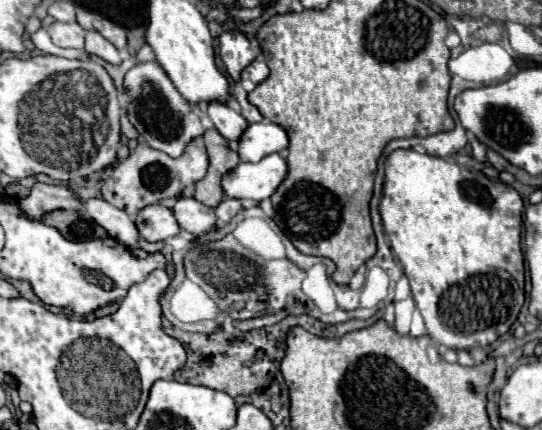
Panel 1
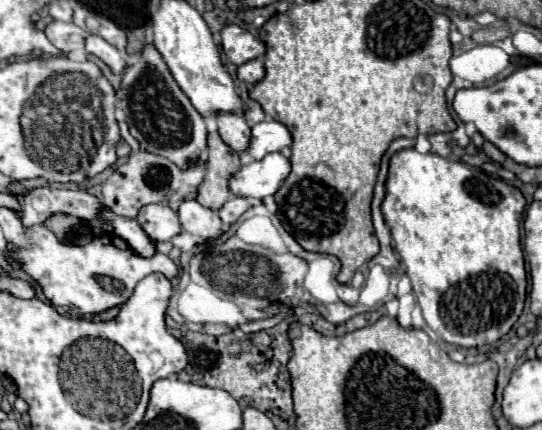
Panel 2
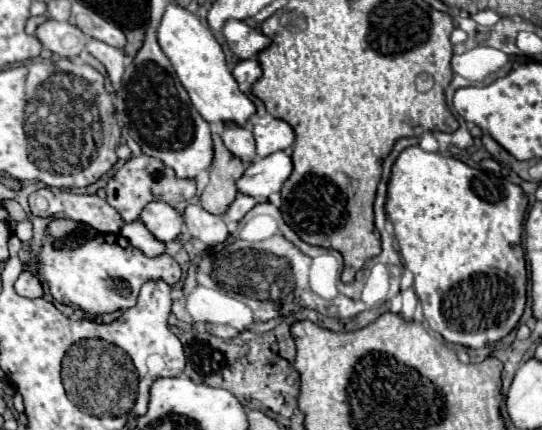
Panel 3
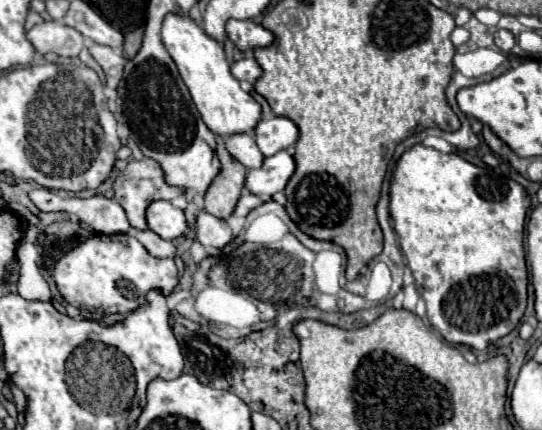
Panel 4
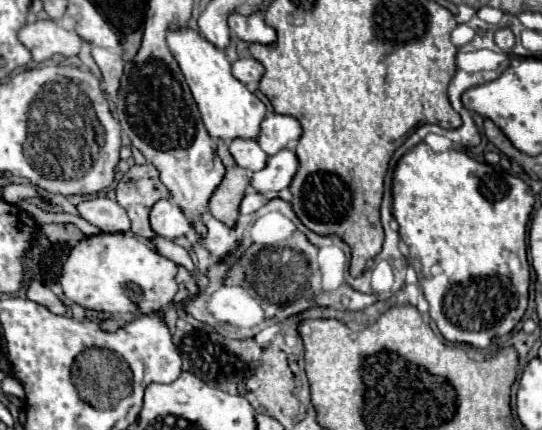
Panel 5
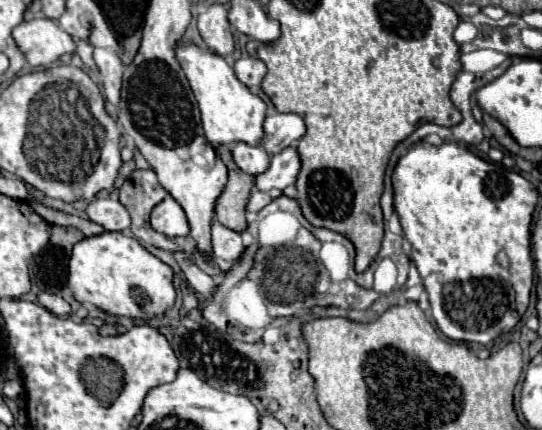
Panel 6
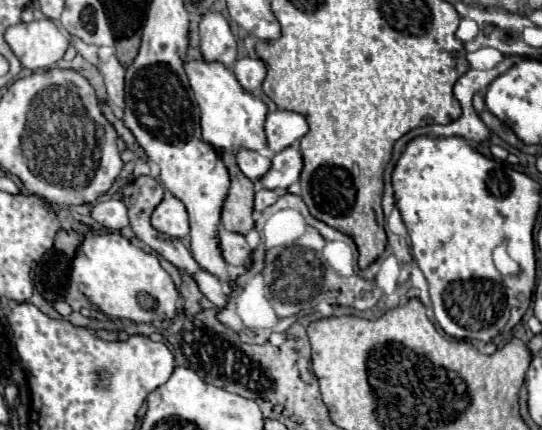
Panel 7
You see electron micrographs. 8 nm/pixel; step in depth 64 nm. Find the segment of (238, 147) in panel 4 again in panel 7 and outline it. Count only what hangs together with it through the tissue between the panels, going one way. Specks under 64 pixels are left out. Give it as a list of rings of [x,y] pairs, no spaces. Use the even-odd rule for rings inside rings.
[[[238,150],[236,152],[236,158],[238,158],[238,168],[244,172],[244,176],[248,176],[252,182],[258,182],[262,180],[262,176],[270,170],[272,162],[270,158],[258,154],[258,152],[252,152],[252,150]]]

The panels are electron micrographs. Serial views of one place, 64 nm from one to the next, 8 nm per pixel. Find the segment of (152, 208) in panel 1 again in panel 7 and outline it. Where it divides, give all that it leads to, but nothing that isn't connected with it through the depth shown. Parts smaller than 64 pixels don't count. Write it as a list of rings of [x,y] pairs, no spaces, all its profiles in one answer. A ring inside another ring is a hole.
[[[166,194],[152,214],[152,226],[158,232],[164,232],[166,236],[172,236],[172,238],[188,236],[190,226],[188,226],[188,212],[184,204],[176,200],[176,196]]]

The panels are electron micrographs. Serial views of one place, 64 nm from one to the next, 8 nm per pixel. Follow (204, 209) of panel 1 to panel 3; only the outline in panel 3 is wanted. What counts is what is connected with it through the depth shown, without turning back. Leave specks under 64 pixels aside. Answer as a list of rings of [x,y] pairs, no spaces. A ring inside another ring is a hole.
[[[192,204],[186,208],[184,224],[186,224],[186,230],[208,248],[212,248],[214,244],[222,244],[230,236],[222,216],[214,216],[198,204]]]

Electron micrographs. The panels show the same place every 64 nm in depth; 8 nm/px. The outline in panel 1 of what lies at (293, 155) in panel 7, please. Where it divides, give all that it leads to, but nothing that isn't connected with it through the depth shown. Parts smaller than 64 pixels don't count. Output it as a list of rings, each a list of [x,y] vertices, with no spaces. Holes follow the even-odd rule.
[[[270,154],[260,162],[242,162],[236,170],[228,172],[222,178],[222,188],[228,198],[250,198],[264,200],[282,184],[288,174],[288,164],[280,154]]]

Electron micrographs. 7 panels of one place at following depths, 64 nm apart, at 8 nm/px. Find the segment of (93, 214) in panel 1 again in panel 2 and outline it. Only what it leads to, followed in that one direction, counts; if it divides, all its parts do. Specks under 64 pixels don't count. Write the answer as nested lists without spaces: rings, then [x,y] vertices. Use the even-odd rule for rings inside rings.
[[[106,210],[102,214],[102,218],[106,218],[114,226],[114,234],[124,238],[134,252],[138,252],[140,256],[146,256],[146,258],[156,254],[156,244],[152,240],[148,240],[148,234],[140,228],[140,224],[136,220],[116,216],[110,210]]]

